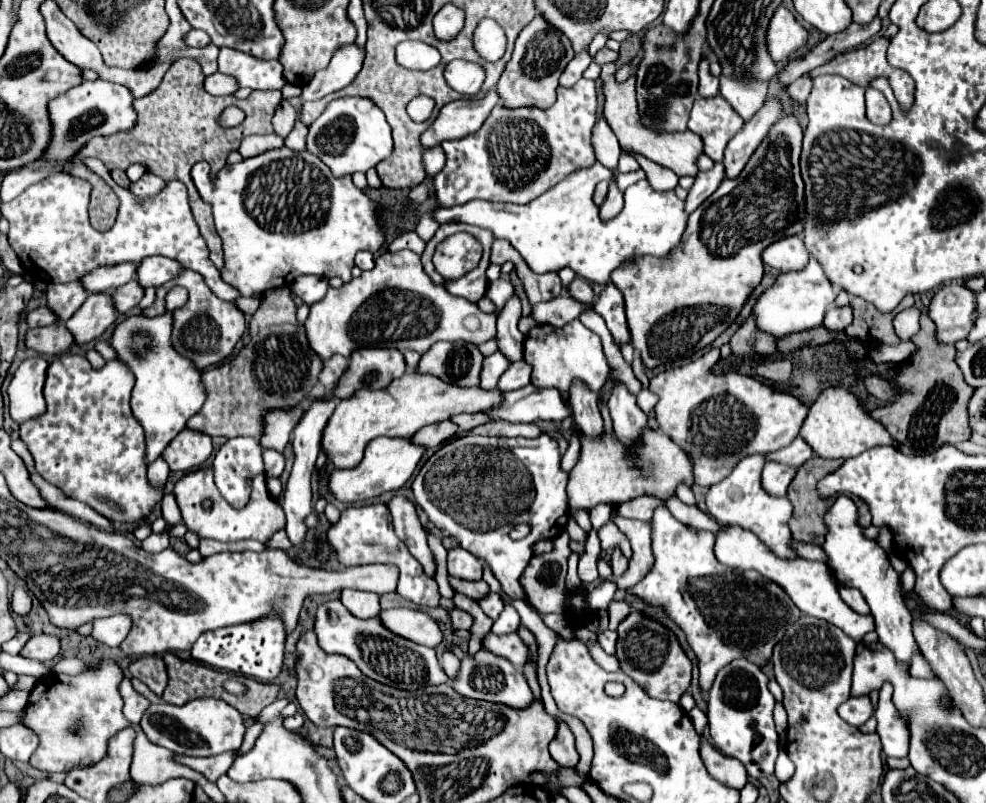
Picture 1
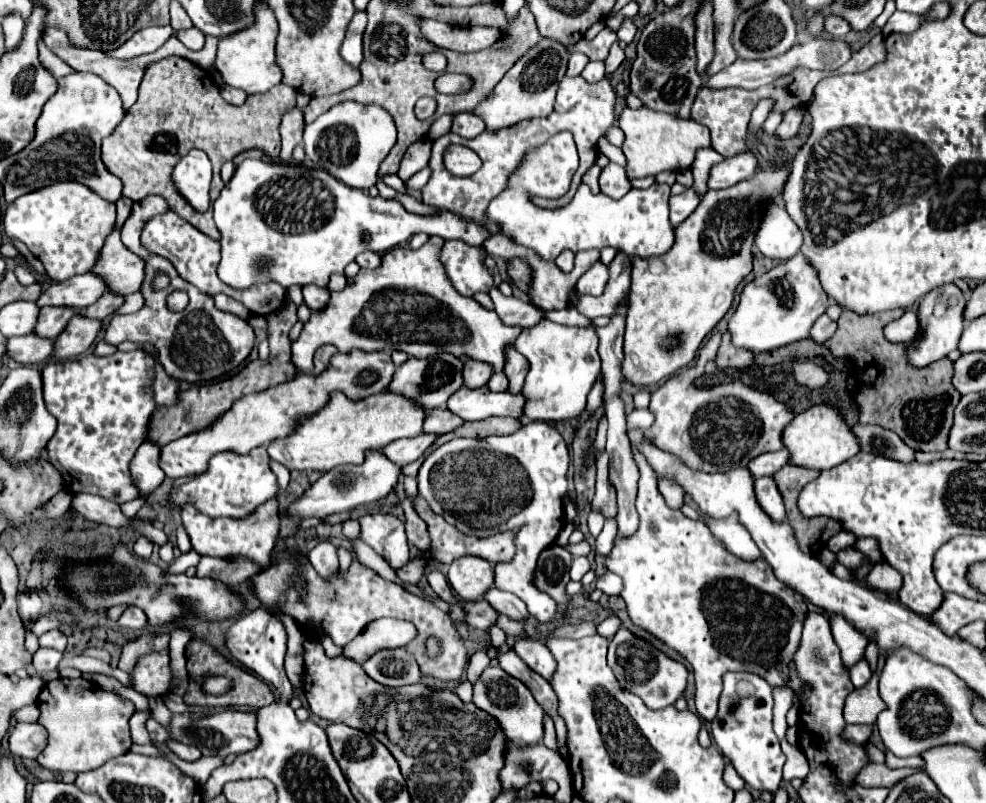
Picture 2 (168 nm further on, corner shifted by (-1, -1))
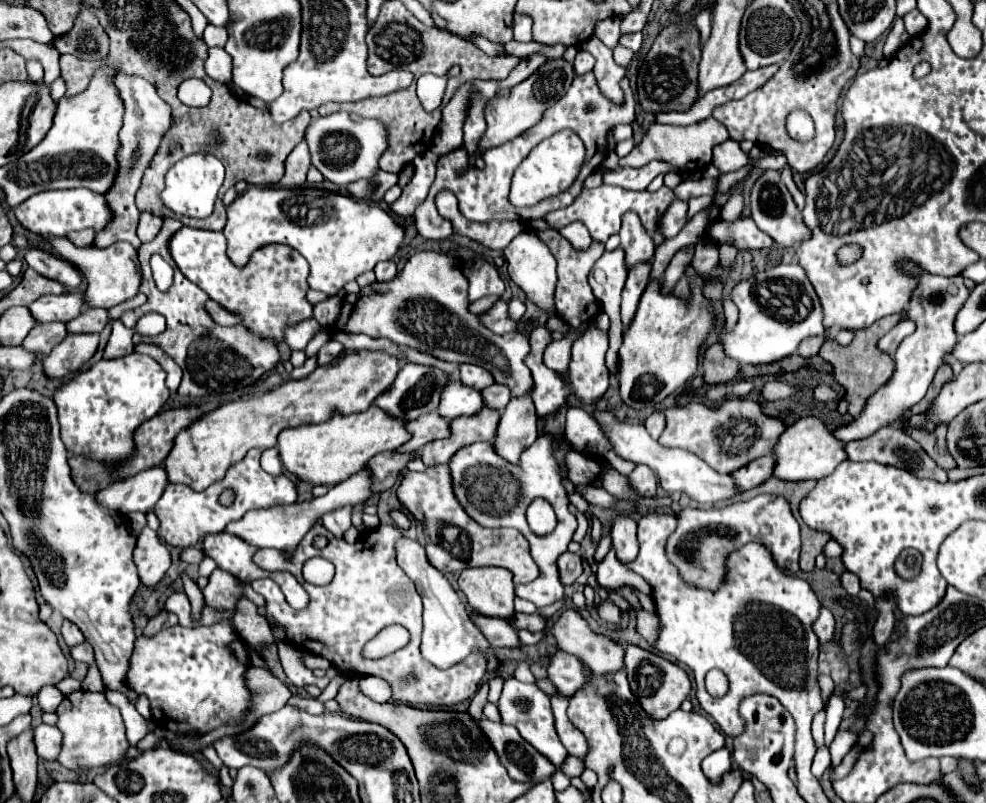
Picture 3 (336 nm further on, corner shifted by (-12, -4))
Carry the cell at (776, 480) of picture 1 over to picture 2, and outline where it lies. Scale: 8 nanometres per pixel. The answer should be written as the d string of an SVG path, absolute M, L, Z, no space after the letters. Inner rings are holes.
M764 476L764 478L756 480L754 482L754 492L756 492L756 500L758 500L760 508L764 508L764 512L768 512L768 516L774 522L784 522L786 520L784 502L780 500L780 492L778 492L776 484L772 484L770 476Z

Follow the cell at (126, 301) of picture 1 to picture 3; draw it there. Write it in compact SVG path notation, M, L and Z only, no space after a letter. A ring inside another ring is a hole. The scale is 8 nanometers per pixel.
M87 307L79 317L67 323L69 333L101 333L109 321L109 311L101 307Z

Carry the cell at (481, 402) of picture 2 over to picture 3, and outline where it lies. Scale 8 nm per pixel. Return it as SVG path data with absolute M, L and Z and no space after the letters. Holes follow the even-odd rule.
M451 375L447 387L441 393L439 415L447 419L455 419L461 415L475 415L475 411L479 409L483 409L481 391L463 385L457 375Z

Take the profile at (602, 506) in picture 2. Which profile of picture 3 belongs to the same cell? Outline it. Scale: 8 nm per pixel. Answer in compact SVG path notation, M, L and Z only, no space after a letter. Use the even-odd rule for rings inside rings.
M617 515L611 527L611 539L621 563L635 559L639 545L637 545L637 523L629 515Z

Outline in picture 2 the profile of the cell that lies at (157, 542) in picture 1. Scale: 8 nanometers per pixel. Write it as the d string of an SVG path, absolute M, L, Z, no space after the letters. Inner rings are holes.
M140 536L134 542L134 554L140 556L140 558L144 558L144 560L148 560L152 556L152 550L154 550L154 544L148 538L144 538L144 536Z

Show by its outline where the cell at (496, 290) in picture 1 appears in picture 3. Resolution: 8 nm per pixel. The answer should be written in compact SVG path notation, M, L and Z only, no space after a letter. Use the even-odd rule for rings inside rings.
M499 299L491 311L483 313L481 321L483 321L483 325L487 325L491 331L495 331L499 335L517 331L519 325L521 325L521 321L513 321L509 317L509 305L503 299Z

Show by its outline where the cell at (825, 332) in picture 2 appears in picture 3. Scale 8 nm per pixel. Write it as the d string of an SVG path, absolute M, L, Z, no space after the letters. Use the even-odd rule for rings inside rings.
M823 335L807 337L807 339L803 339L803 343L799 345L797 353L799 353L799 355L803 355L803 357L813 357L813 355L817 355L817 353L819 353L819 349L821 349L821 345L823 345L823 343L825 343L825 337L823 337Z

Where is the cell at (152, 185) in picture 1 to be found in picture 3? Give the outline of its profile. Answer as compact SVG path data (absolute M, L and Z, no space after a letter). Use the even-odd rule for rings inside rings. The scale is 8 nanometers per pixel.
M165 217L163 219L163 227L157 233L157 237L149 243L141 243L139 247L139 261L143 267L143 283L139 287L141 293L147 295L147 303L123 313L121 323L125 327L135 327L137 319L143 317L145 313L161 313L167 319L167 329L151 339L143 339L139 335L135 335L135 343L141 341L157 341L165 353L183 369L183 383L179 385L179 395L187 395L193 399L207 399L207 397L221 397L221 395L231 395L237 389L249 387L253 383L257 383L265 373L269 373L277 363L279 363L279 351L277 345L271 343L271 339L259 339L259 335L251 335L251 331L247 331L241 325L235 327L219 327L205 311L203 303L207 301L207 293L201 291L195 283L189 283L189 279L185 279L181 275L181 271L177 269L169 251L169 237L181 227L181 221L175 217ZM160 254L174 269L175 283L171 285L171 289L167 293L157 291L153 277L151 277L151 267L149 267L149 259L151 255Z

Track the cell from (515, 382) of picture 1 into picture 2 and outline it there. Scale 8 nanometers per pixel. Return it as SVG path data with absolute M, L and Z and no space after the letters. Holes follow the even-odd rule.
M500 372L500 376L494 374L494 376L488 380L486 388L492 390L492 392L506 392L506 388L508 388L508 378L506 378L502 372Z

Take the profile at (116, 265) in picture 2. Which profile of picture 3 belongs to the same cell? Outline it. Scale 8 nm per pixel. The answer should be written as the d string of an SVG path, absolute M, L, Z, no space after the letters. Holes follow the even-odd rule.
M57 239L51 245L55 247L55 251L59 253L60 257L77 265L83 271L83 277L87 281L87 289L85 289L87 307L107 307L109 309L139 293L141 267L139 267L137 251L135 251L135 247L131 247L131 243L117 241L105 249L99 249L99 247L79 249L69 239Z

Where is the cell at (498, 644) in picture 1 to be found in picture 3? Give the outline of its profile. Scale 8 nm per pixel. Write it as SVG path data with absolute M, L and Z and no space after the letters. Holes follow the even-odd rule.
M557 651L551 657L547 673L553 685L559 689L559 693L565 697L571 697L585 683L581 661L575 655L569 655L565 651Z

